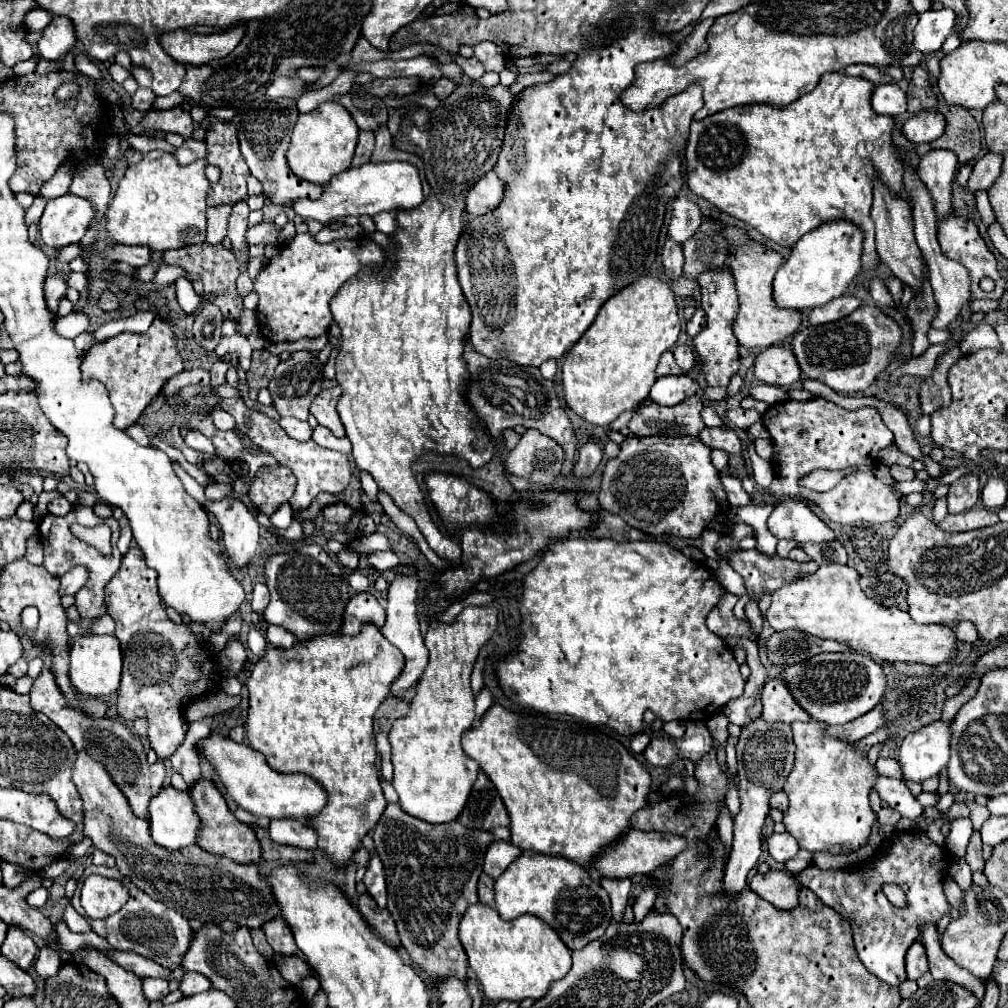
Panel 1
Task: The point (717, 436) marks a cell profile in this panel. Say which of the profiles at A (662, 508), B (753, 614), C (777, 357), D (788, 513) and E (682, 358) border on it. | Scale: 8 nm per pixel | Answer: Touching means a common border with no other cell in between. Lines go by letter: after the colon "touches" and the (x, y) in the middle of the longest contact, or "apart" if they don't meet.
A: touches (704, 443)
B: apart
C: apart
D: apart
E: apart

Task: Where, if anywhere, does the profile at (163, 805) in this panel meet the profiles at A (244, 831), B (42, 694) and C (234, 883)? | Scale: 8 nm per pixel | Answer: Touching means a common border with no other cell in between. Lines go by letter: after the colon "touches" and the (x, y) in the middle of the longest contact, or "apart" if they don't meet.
A: touches (196, 815)
B: touches (149, 801)
C: touches (162, 845)

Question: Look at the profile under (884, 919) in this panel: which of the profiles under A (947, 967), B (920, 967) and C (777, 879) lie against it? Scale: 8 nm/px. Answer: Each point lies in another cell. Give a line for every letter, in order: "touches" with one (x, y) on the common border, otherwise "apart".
A: touches (923, 926)
B: touches (905, 958)
C: touches (798, 882)

